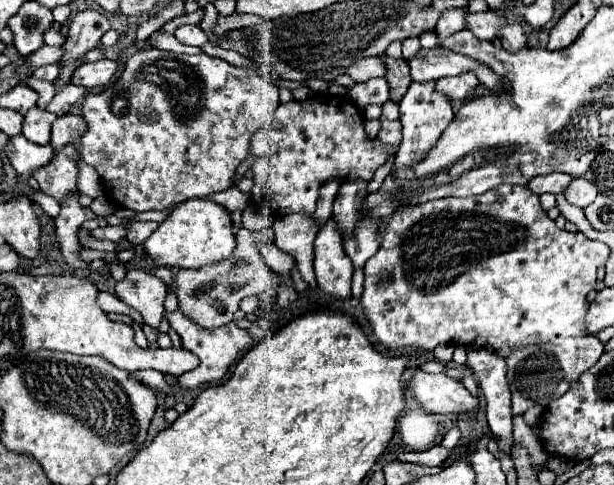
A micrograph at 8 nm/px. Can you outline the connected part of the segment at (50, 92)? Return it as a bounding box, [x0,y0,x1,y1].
[26,77,56,109]

